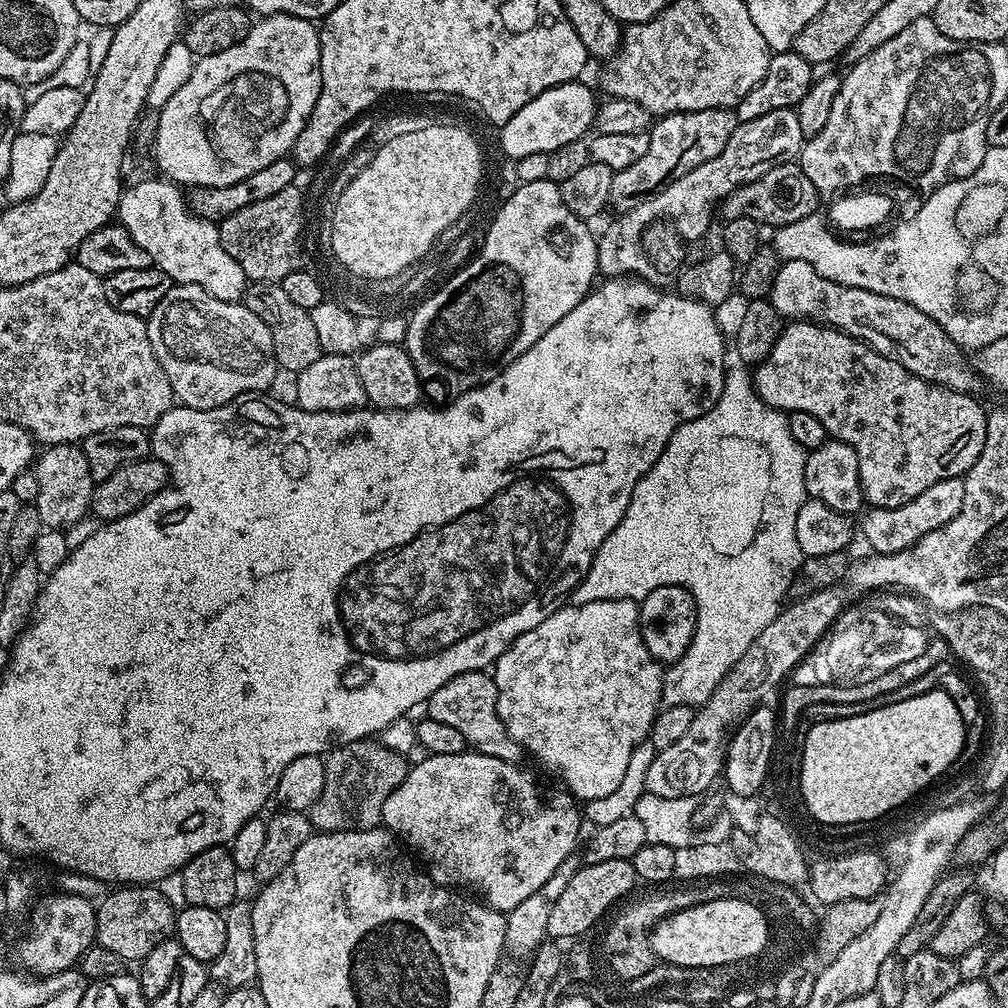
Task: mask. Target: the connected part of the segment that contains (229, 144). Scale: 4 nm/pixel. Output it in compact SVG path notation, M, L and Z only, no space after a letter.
M266 16L257 19L252 25L250 34L238 42L238 46L230 46L230 50L222 50L222 54L210 54L201 56L195 61L193 73L186 82L182 82L169 101L158 109L156 116L156 164L161 168L163 175L171 183L177 186L193 188L221 188L222 186L234 186L234 182L242 182L242 178L250 178L254 170L262 170L262 166L270 166L270 162L283 160L289 155L310 114L314 110L314 102L318 102L320 93L320 34L317 25L310 20L303 20L297 16Z

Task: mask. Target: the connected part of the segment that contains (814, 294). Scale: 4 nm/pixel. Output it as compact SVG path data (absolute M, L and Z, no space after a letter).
M797 259L783 261L778 267L768 299L785 319L811 320L813 323L827 324L829 328L837 328L839 332L861 340L878 354L906 366L910 374L929 380L931 384L969 394L979 393L979 388L982 388L980 377L969 365L968 368L964 365L965 353L960 345L948 337L942 326L934 322L934 318L910 306L910 302L830 282L810 262Z

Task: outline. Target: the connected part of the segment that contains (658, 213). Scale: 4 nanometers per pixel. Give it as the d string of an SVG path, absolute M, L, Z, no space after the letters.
M790 108L770 110L770 114L762 114L762 118L737 123L722 154L710 158L710 162L702 162L702 166L690 170L690 174L678 178L678 182L666 186L666 190L662 190L657 196L642 202L642 206L634 206L634 210L617 215L616 221L604 233L599 233L596 241L597 269L608 278L635 278L645 280L647 284L663 285L667 276L675 277L689 263L693 255L691 252L703 242L704 235L712 224L712 215L717 215L718 205L742 185L754 182L754 178L762 178L762 174L774 170L774 166L793 163L804 148L805 139L798 114Z

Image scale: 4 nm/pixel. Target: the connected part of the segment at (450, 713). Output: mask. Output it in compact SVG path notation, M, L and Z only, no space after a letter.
M487 671L467 672L458 674L458 678L450 678L446 686L438 686L438 690L434 690L434 694L426 702L427 708L427 719L454 726L454 730L459 730L462 738L466 738L468 745L475 751L509 762L517 759L515 756L518 745L514 738L510 738L502 718L498 718L496 682Z

